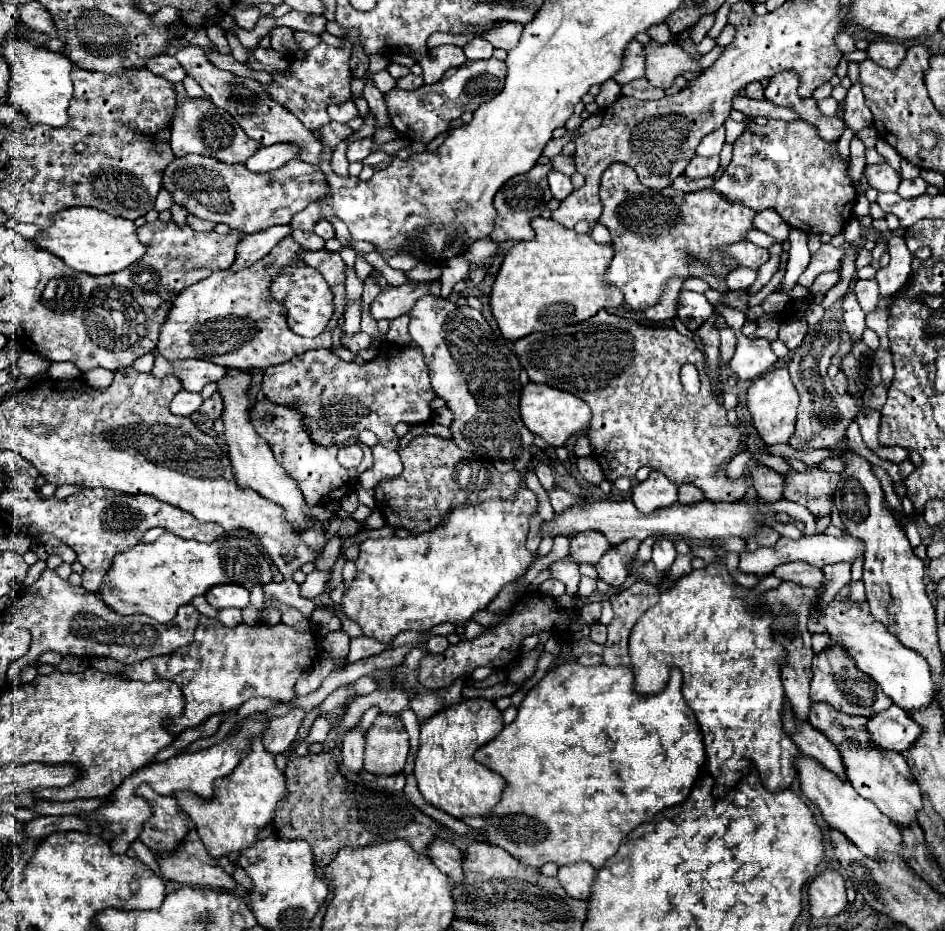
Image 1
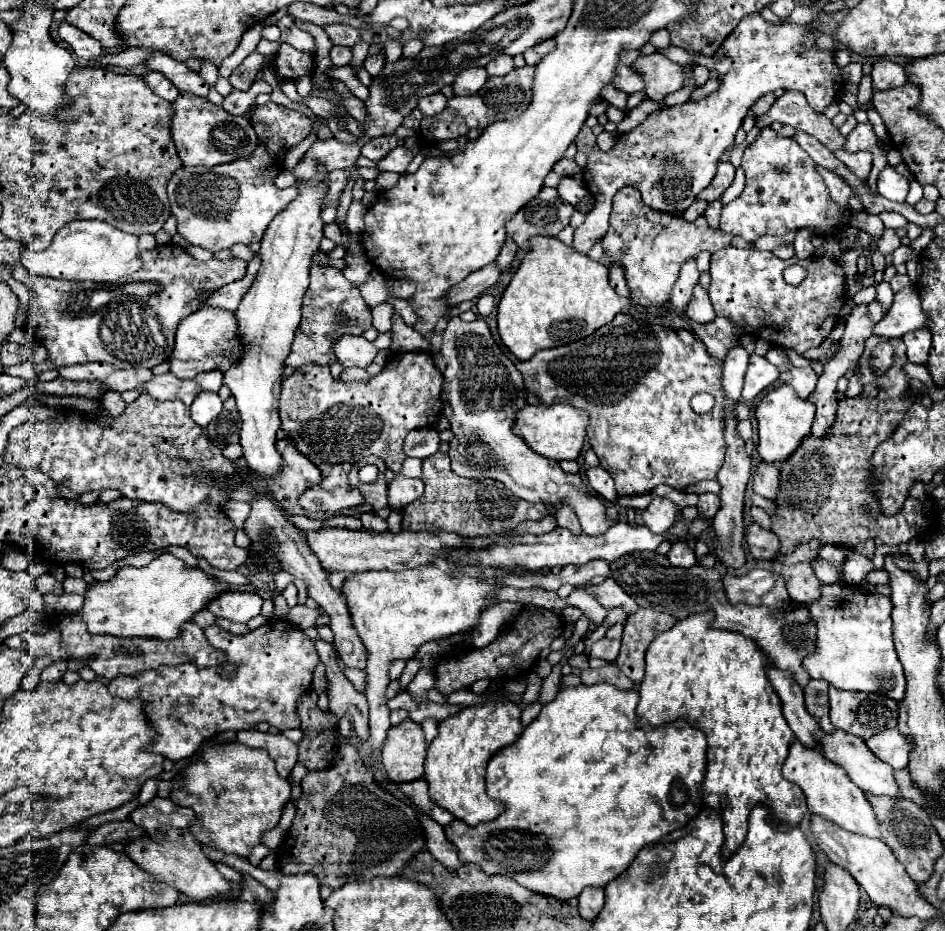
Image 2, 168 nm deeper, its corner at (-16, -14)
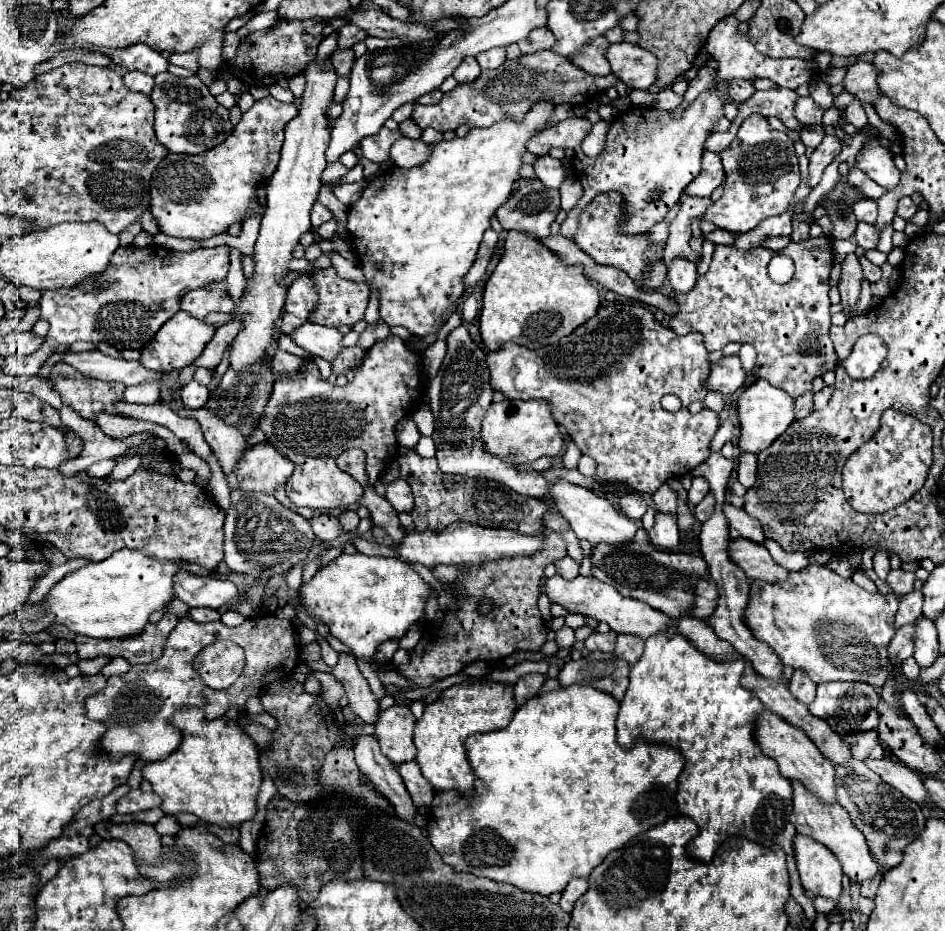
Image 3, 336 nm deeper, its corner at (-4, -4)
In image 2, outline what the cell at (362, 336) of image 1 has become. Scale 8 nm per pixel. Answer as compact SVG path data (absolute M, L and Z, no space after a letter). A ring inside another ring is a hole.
M340 336L332 344L332 352L342 366L366 368L376 356L376 348L362 336Z

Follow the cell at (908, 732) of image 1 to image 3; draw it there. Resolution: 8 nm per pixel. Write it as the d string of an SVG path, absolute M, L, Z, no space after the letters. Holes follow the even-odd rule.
M876 730L860 732L860 734L848 734L844 740L850 744L854 758L868 760L868 758L886 758L888 746L880 740Z

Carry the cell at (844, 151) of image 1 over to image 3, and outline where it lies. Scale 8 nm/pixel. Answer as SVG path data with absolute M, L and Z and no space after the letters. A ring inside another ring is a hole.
M808 126L800 132L800 138L802 138L802 144L808 146L808 148L816 148L820 142L822 142L822 126Z

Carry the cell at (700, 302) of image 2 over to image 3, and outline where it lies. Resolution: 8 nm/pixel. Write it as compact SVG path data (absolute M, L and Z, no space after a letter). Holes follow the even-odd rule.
M676 258L676 262L672 262L672 266L668 270L668 280L676 294L688 294L688 290L692 290L694 282L696 282L694 262Z

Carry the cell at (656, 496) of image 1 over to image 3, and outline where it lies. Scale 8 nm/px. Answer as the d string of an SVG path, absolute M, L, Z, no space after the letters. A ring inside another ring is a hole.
M628 492L628 494L624 494L622 498L620 498L620 510L628 516L628 518L632 518L632 520L642 520L642 516L646 514L646 510L648 510L648 500L646 500L646 496L644 494L640 494L640 492Z

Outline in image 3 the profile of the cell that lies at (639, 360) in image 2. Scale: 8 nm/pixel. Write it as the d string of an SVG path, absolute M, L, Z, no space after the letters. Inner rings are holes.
M604 304L586 324L578 326L560 342L540 350L506 344L488 354L494 390L504 392L510 400L550 400L554 420L566 428L582 454L596 460L596 478L600 482L646 494L656 492L670 478L682 478L710 454L710 442L718 430L720 416L708 408L692 412L692 404L702 402L706 396L704 378L708 378L708 366L708 350L700 334L680 336L672 328L662 326L640 304ZM664 394L680 396L682 408L678 412L664 410L660 406Z

